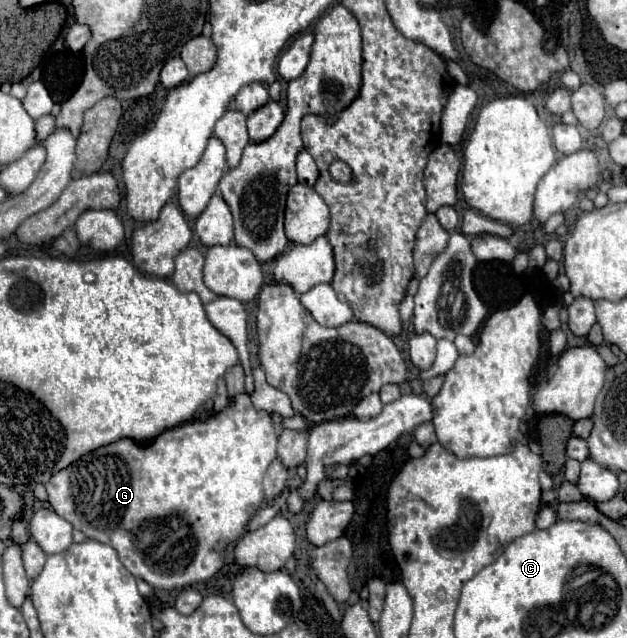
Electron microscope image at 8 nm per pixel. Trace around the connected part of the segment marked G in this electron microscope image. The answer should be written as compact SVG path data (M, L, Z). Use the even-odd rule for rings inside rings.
M243 393L235 397L233 407L211 419L167 429L149 443L119 439L99 447L55 473L45 489L51 507L89 539L111 545L131 575L155 589L181 589L221 571L227 549L245 533L249 519L265 501L263 475L275 457L277 433L271 415L257 411Z

